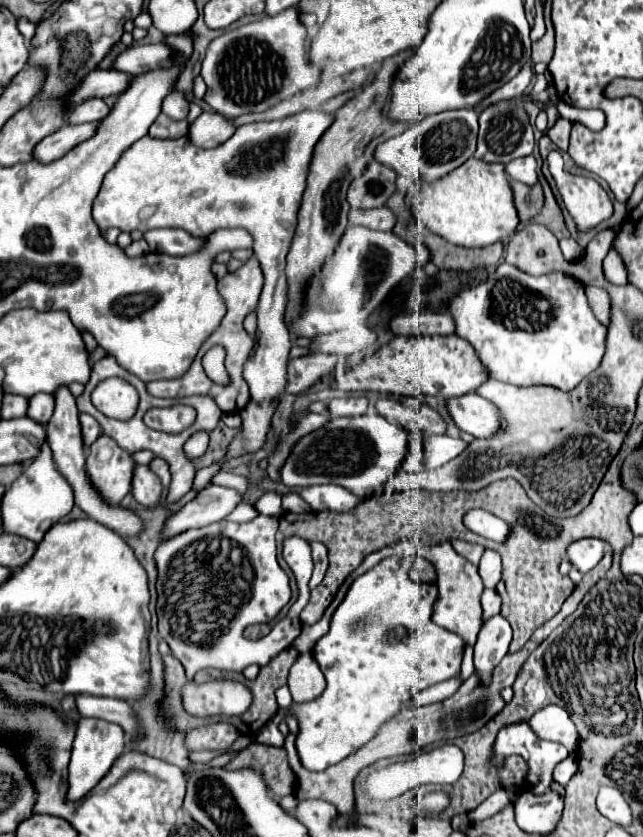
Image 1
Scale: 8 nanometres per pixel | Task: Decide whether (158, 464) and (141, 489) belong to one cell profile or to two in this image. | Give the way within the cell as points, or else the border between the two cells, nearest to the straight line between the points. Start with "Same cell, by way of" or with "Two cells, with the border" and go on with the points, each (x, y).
Two cells, with the border (149, 465), (150, 469), (154, 471), (156, 475), (159, 475), (159, 478), (161, 478), (161, 484), (164, 493)

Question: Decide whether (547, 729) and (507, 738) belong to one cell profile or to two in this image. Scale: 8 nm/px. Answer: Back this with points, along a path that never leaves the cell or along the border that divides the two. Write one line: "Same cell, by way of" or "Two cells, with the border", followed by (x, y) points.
Two cells, with the border (526, 723), (530, 725), (532, 731), (534, 731), (534, 733), (540, 739), (561, 743), (564, 747), (566, 747), (566, 749), (571, 754)

